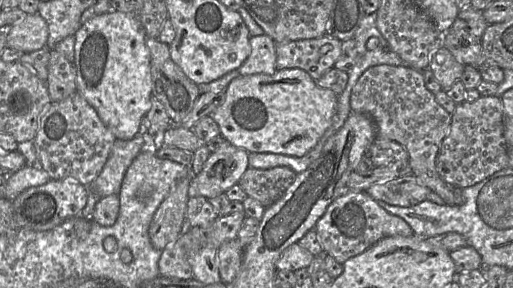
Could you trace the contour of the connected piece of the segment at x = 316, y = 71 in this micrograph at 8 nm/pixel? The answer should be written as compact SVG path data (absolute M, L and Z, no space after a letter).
M329 35L313 39L302 39L286 43L276 43L277 70L298 68L307 72L315 81L332 69L341 55L342 41Z

